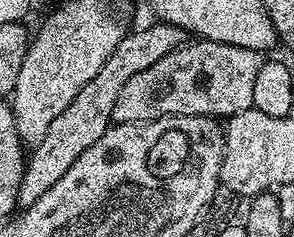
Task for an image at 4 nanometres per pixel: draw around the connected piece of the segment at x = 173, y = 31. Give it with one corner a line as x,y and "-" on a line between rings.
160,21
153,23
133,32
126,32
100,71
97,71
89,83
85,83
76,99
69,103
69,107
50,123
42,143
34,146
26,158
19,188
20,206
26,207
41,199
41,195
45,195
45,191
49,191
49,187
53,187
53,183
57,183
57,179
61,179
61,175
65,175
65,171
73,167
78,156
101,139
101,135
112,124
113,106
117,103
121,88
125,87
129,79
153,66
162,56
169,55
169,51
184,44
185,34
181,27
166,25

